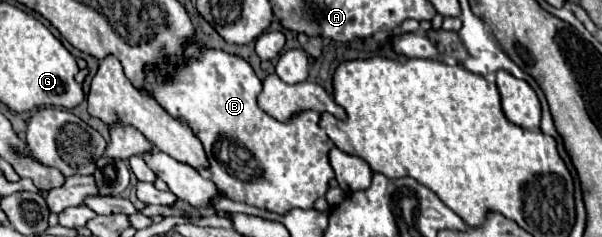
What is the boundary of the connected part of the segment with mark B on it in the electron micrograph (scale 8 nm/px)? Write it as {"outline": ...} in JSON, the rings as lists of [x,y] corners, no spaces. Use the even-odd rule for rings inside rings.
{"outline":[[[203,48],[199,58],[187,58],[185,54],[171,62],[165,60],[167,68],[159,70],[155,64],[145,64],[145,88],[171,112],[171,116],[183,116],[199,136],[209,166],[201,170],[205,178],[211,178],[219,190],[221,196],[245,202],[251,206],[267,208],[273,212],[287,212],[291,208],[311,208],[313,202],[321,196],[325,196],[329,188],[329,180],[335,176],[333,168],[329,164],[329,150],[335,146],[331,138],[319,128],[319,114],[313,110],[303,110],[293,114],[287,122],[279,122],[267,112],[263,112],[257,106],[257,94],[259,94],[259,78],[241,56],[215,50],[215,48]],[[219,136],[225,138],[225,146],[221,146],[221,154],[215,156],[213,146],[219,140]]]}

